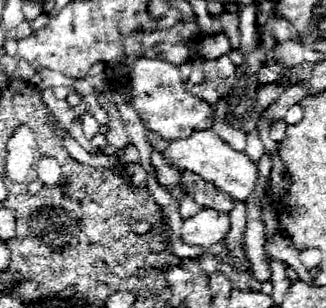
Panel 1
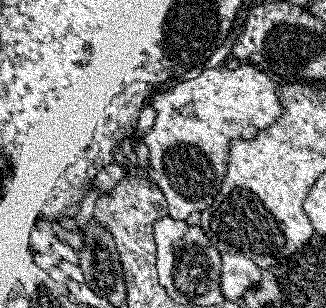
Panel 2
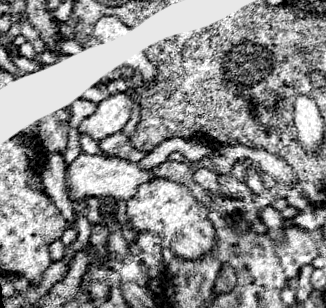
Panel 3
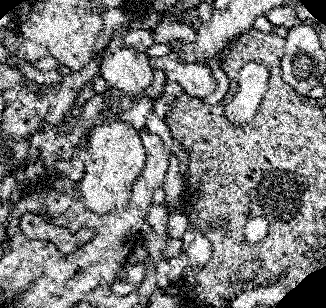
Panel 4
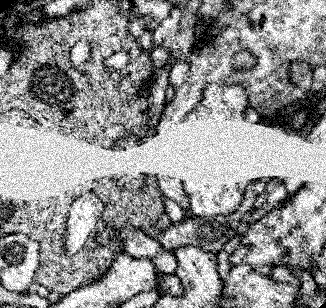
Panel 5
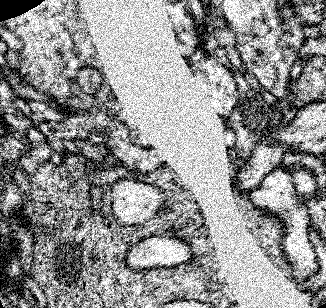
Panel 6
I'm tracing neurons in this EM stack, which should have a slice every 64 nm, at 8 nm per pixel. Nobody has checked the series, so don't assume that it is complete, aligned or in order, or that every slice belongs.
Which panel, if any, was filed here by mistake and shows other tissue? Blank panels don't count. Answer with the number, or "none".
2

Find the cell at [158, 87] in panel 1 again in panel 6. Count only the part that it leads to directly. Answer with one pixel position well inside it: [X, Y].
[214, 87]

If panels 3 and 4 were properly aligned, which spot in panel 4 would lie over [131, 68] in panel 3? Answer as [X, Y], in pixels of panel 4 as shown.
[245, 88]

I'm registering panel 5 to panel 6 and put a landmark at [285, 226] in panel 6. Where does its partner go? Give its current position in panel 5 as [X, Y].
[106, 290]

